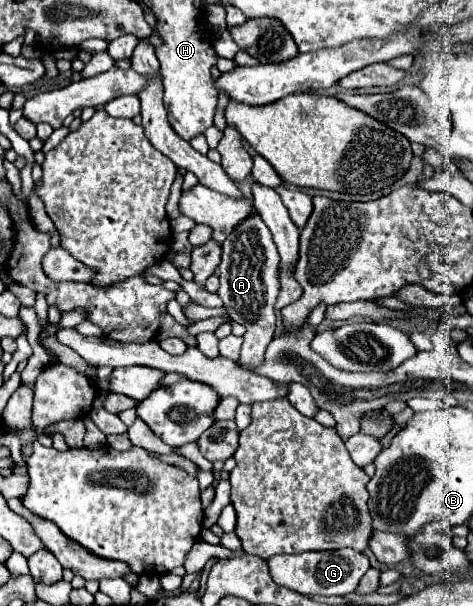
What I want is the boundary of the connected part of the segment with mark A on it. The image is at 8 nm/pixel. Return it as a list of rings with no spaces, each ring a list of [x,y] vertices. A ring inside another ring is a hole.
[[[251,215],[223,243],[223,253],[219,263],[219,289],[217,289],[217,295],[221,297],[229,317],[247,329],[241,347],[241,363],[247,363],[249,367],[261,365],[265,347],[271,343],[275,333],[273,305],[279,291],[277,271],[279,271],[279,255],[273,237],[269,235],[269,229],[265,227],[263,219],[259,219],[259,215]]]

